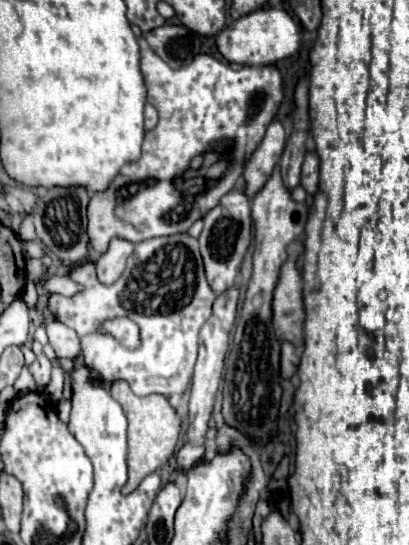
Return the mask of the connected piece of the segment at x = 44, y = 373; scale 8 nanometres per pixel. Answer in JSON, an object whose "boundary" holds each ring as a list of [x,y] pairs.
{"boundary":[[[34,342],[34,344],[32,344],[32,350],[36,352],[38,358],[36,358],[34,364],[30,364],[28,370],[30,370],[30,374],[32,374],[34,380],[36,380],[38,392],[44,394],[44,390],[46,390],[46,386],[48,386],[48,382],[50,382],[50,360],[44,356],[40,342]]]}

